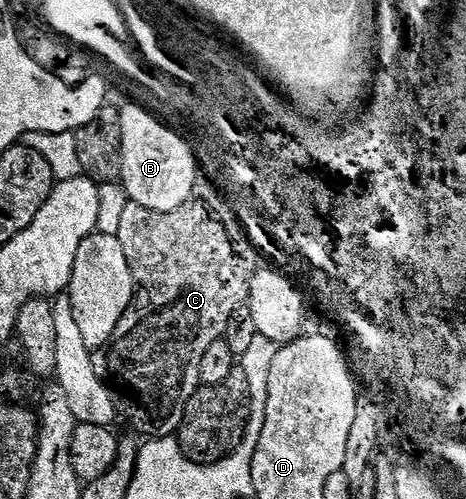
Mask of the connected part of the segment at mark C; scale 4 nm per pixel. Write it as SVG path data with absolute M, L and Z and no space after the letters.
M199 200L182 204L182 208L174 208L174 212L154 212L134 201L127 205L114 233L122 244L122 252L126 252L132 279L138 285L132 303L122 320L118 320L118 328L114 328L112 340L106 347L108 355L104 358L104 366L102 362L102 374L113 395L132 393L132 399L119 399L121 419L125 418L138 433L148 434L144 436L149 439L171 438L179 431L186 404L201 389L199 365L202 356L215 341L228 334L228 325L236 309L239 306L241 309L248 301L250 269L237 247L232 245L232 238L224 231L223 224Z

